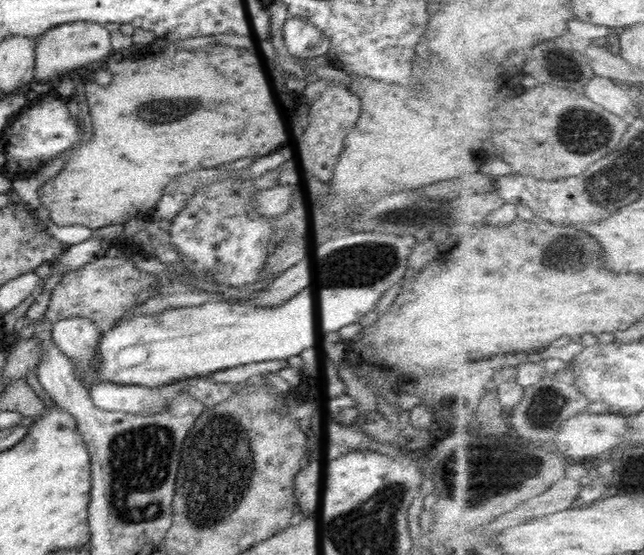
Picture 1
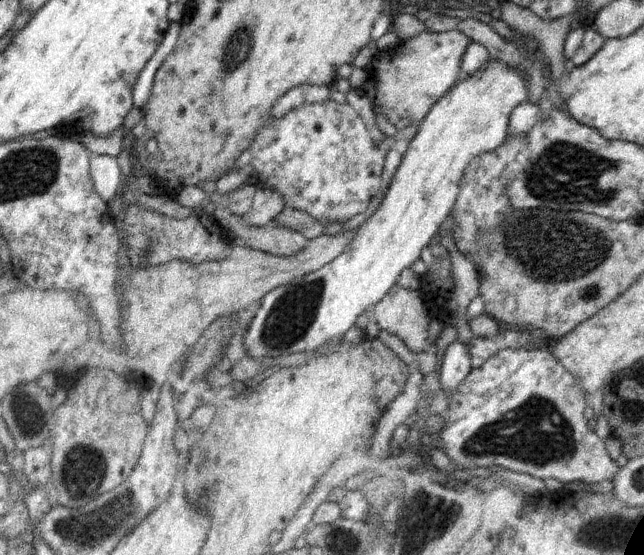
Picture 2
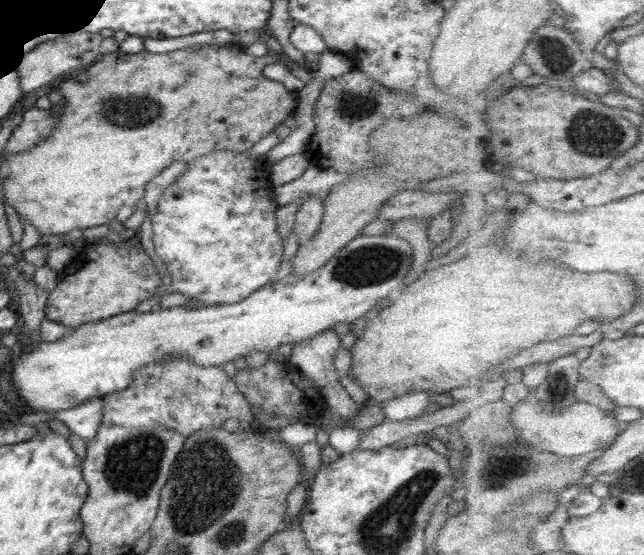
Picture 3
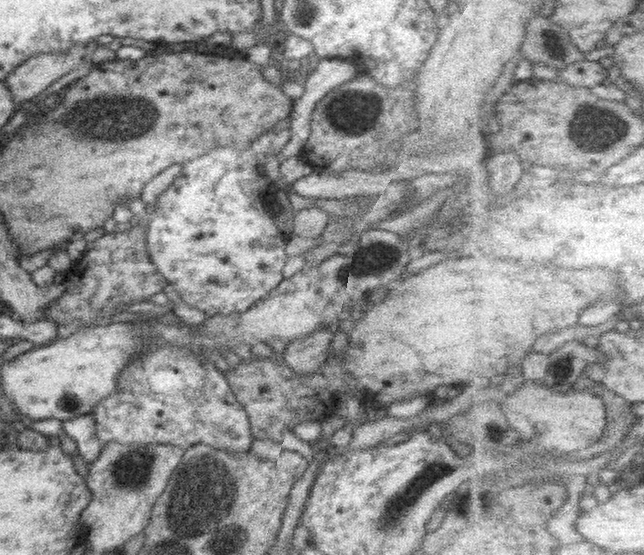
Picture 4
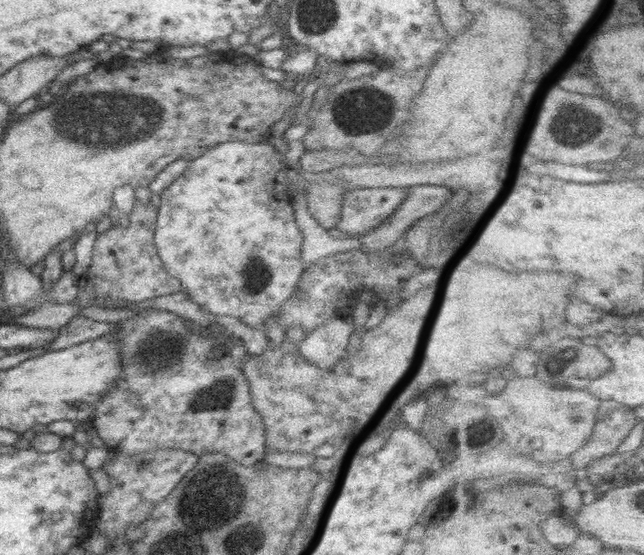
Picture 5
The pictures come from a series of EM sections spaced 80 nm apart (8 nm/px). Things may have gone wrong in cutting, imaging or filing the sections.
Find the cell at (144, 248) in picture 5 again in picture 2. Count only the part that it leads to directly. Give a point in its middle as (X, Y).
(407, 80)

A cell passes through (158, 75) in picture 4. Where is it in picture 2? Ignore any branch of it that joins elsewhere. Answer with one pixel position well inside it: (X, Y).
(233, 60)

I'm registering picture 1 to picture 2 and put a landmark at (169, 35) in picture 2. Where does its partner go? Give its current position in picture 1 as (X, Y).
(167, 42)

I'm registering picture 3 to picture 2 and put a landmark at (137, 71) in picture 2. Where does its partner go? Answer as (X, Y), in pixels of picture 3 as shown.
(202, 28)

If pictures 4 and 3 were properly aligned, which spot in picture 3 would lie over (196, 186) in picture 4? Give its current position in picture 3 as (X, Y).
(199, 179)

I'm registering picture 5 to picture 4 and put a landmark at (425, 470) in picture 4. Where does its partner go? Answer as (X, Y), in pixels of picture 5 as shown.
(410, 477)

